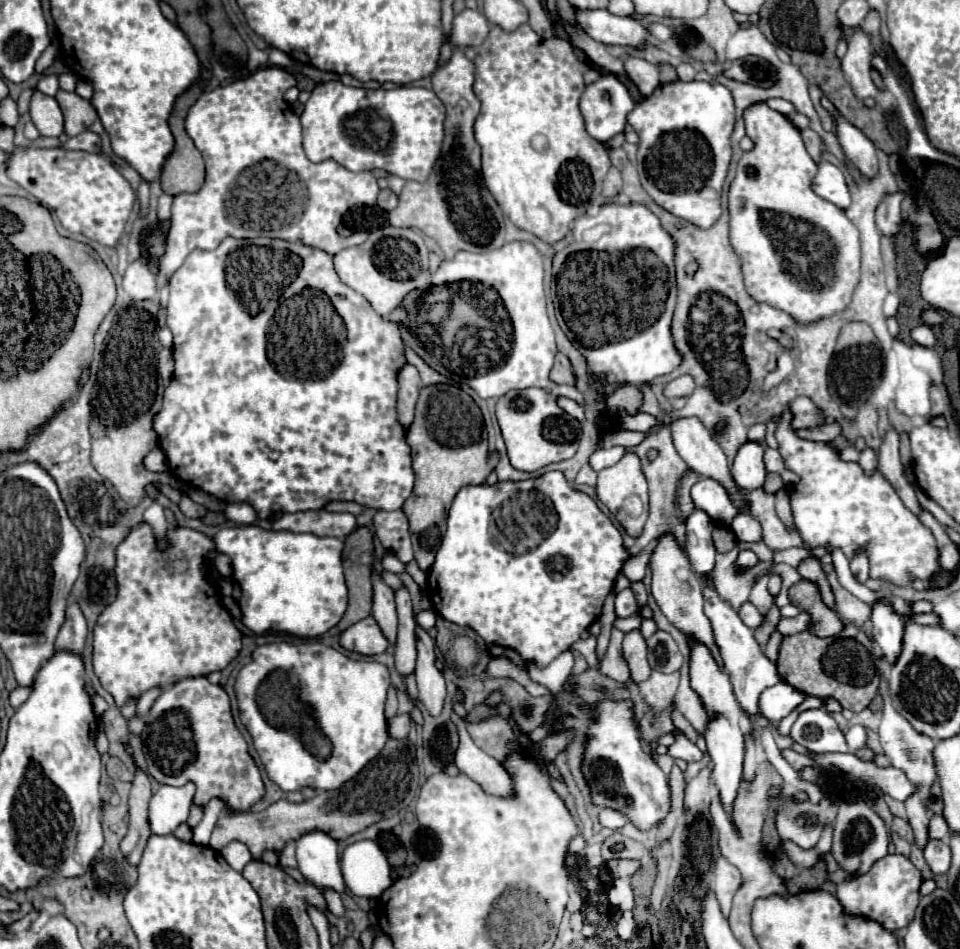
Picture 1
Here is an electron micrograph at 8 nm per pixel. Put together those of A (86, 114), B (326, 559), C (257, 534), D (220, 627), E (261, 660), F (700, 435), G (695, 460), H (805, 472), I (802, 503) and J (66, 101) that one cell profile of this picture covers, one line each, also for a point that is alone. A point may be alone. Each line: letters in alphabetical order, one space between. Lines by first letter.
A J
B C
D
E
F G
H I

